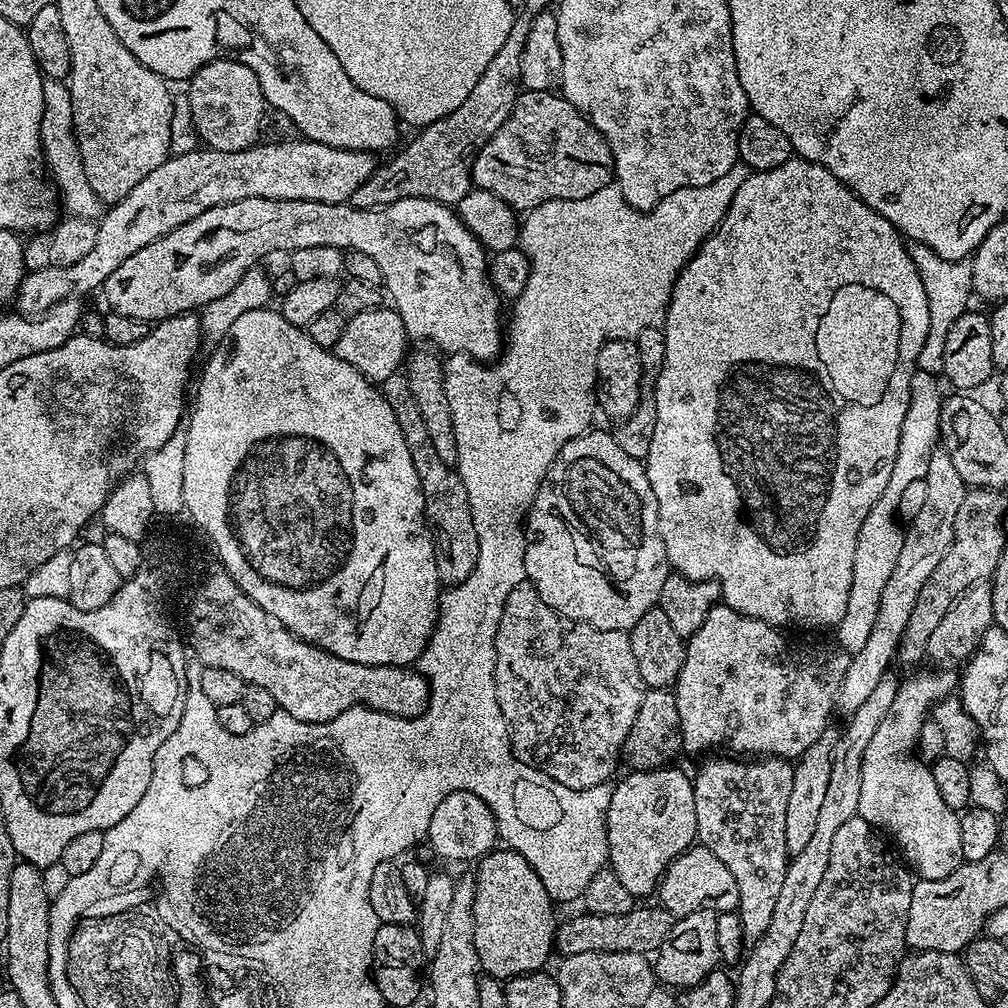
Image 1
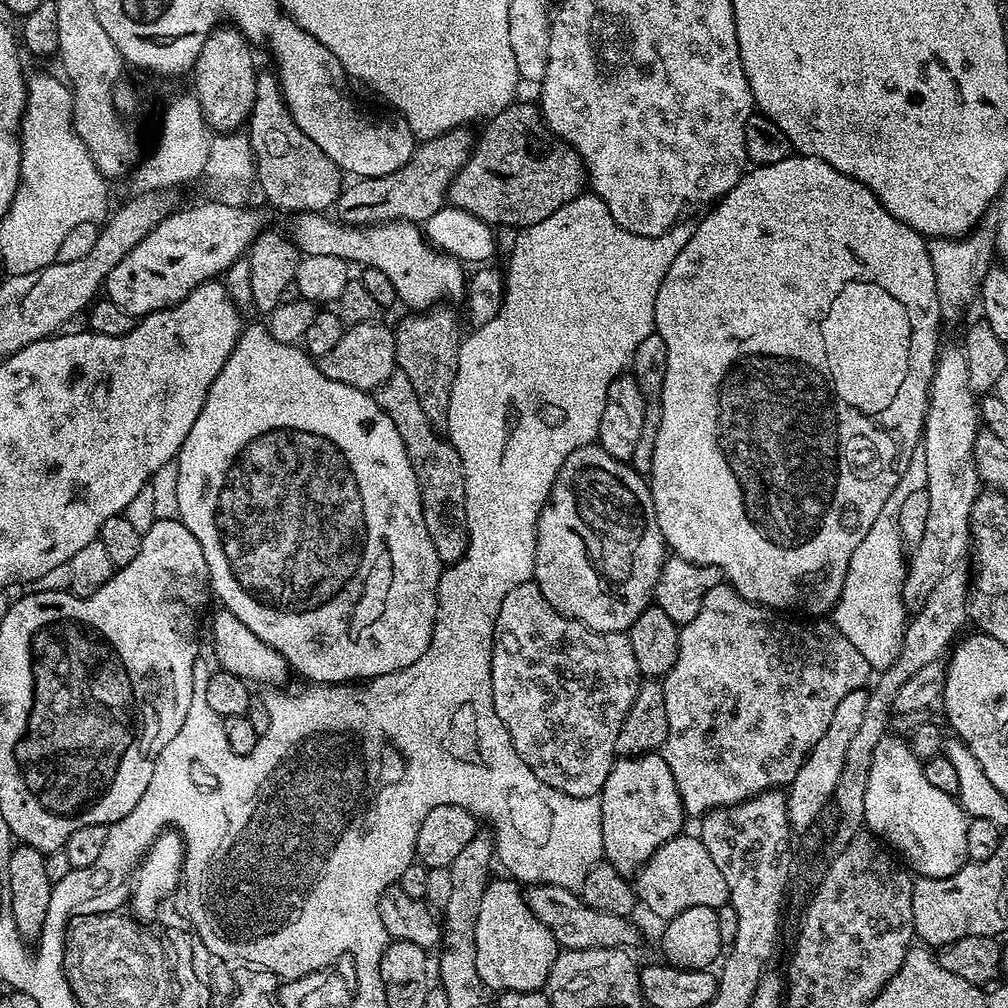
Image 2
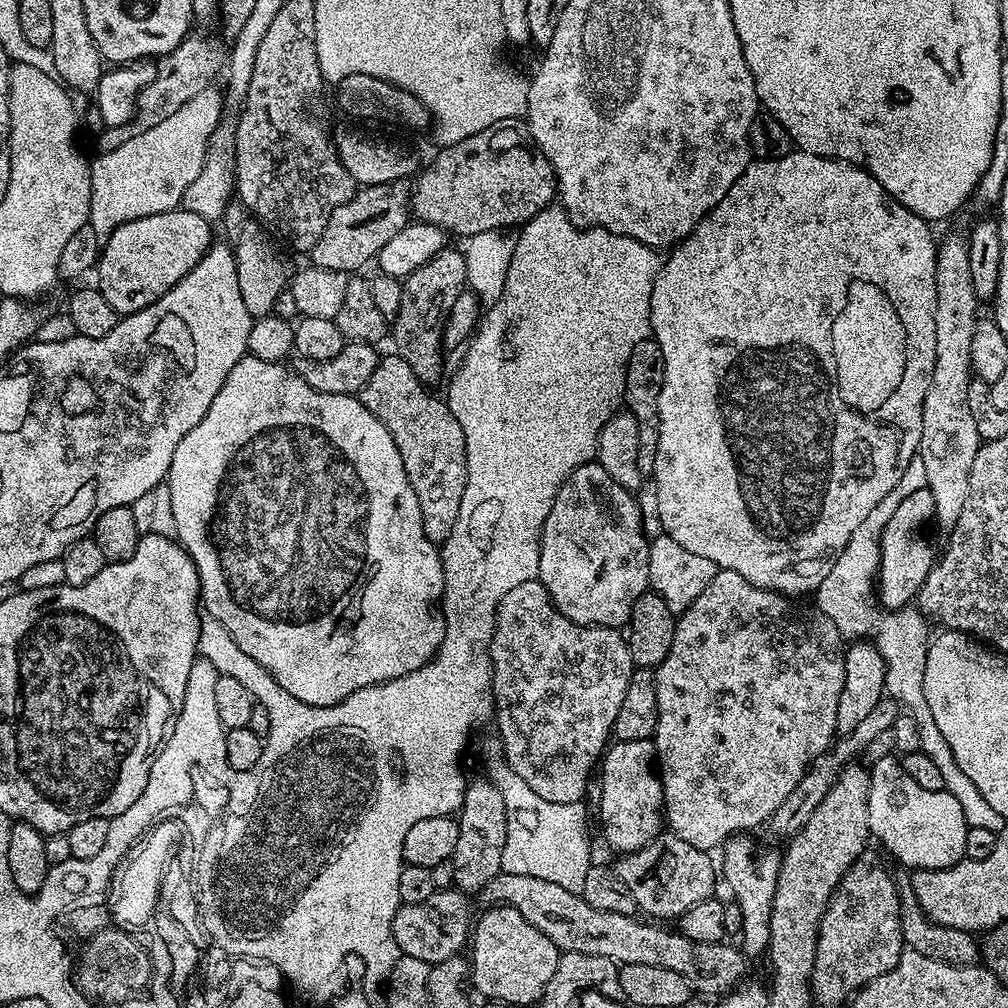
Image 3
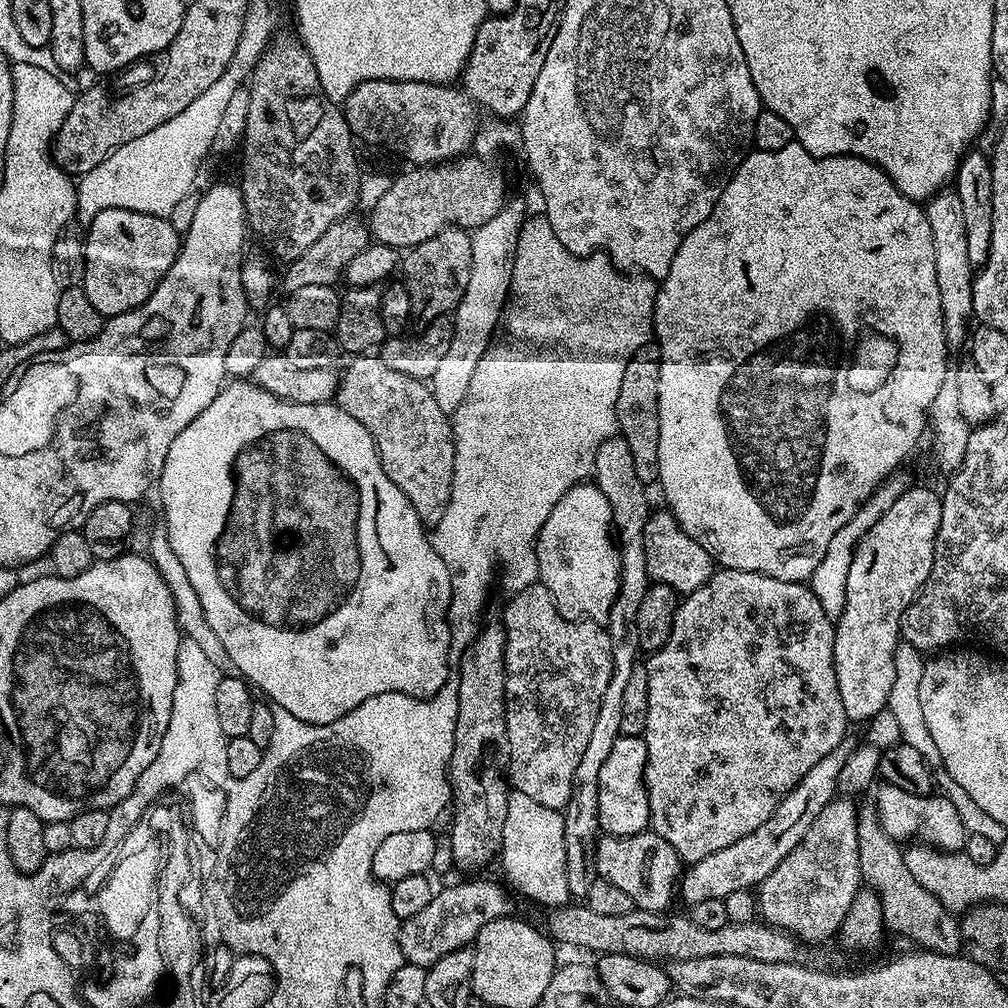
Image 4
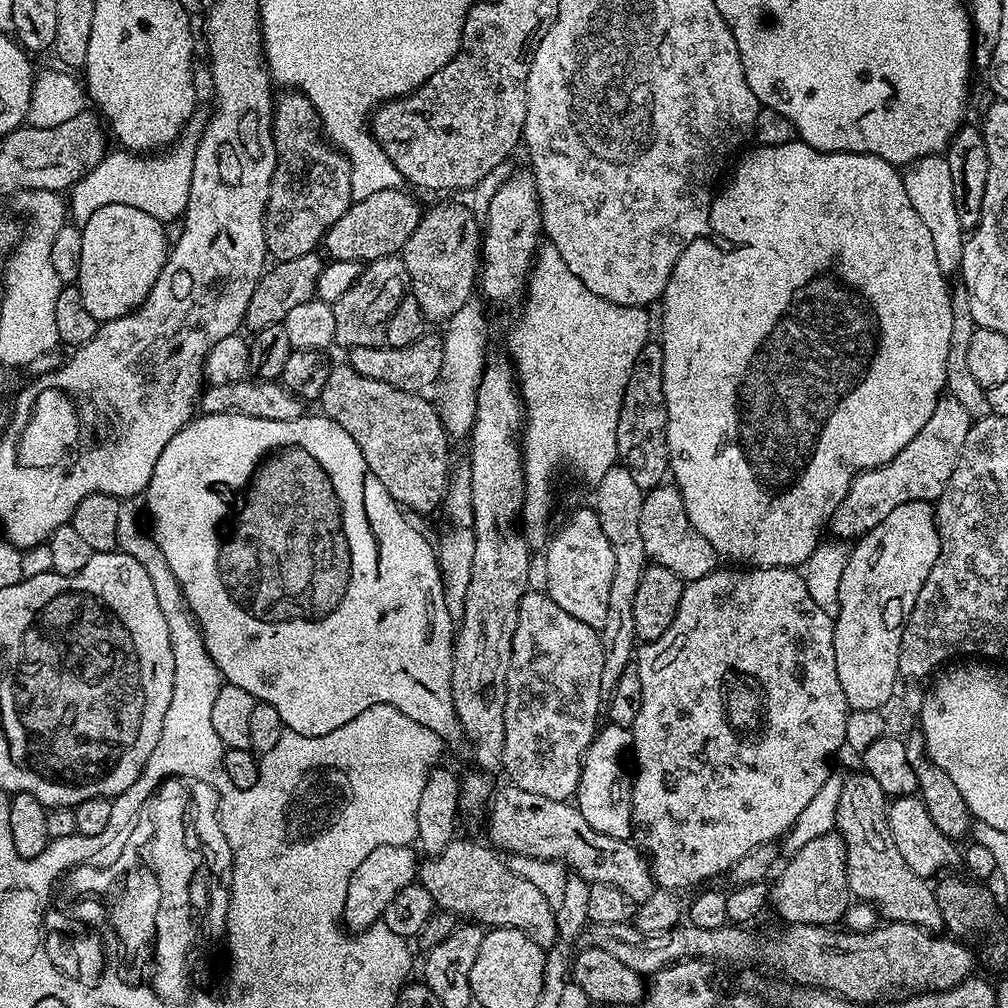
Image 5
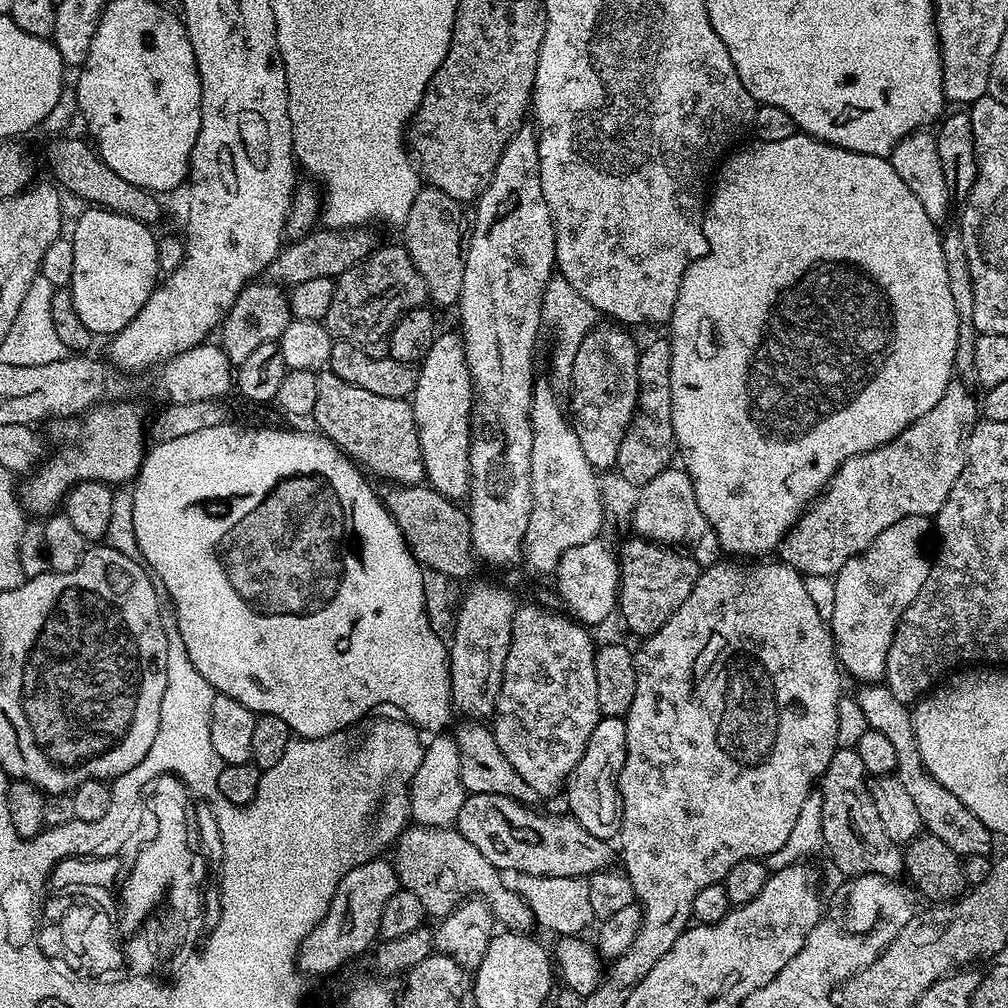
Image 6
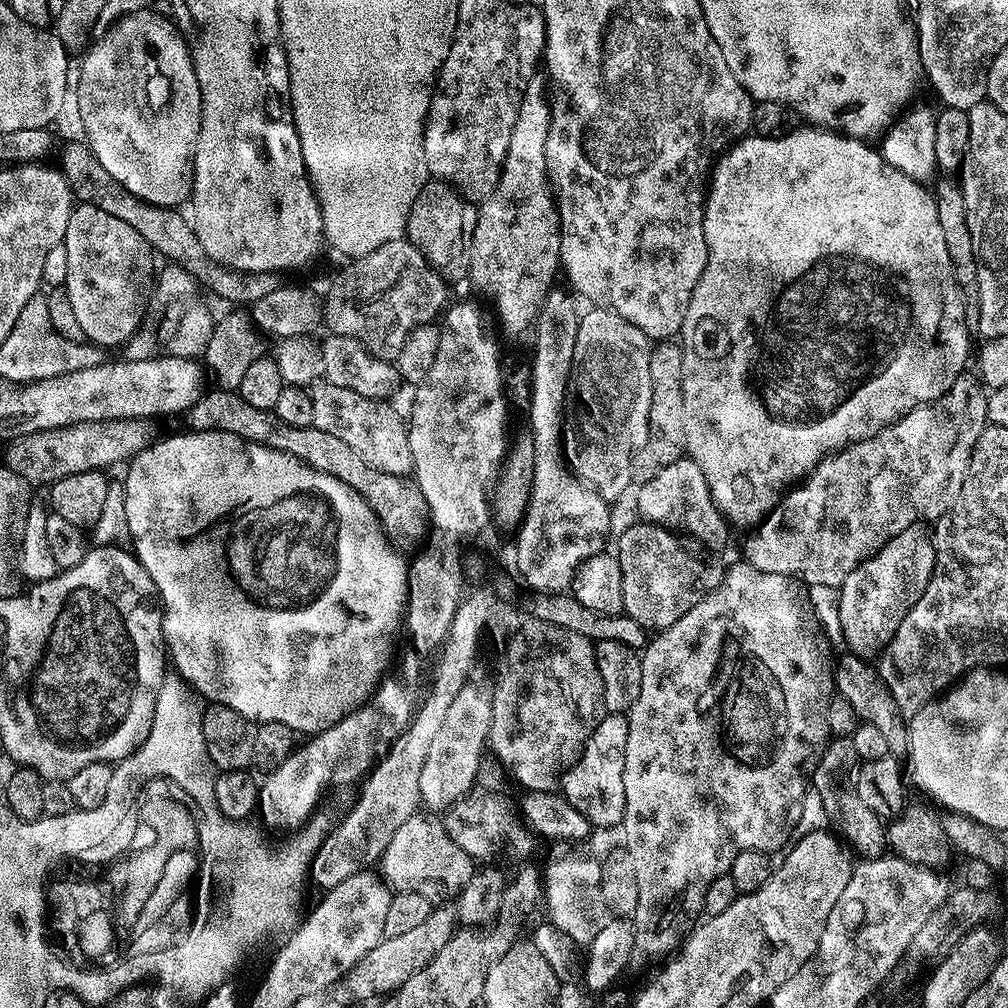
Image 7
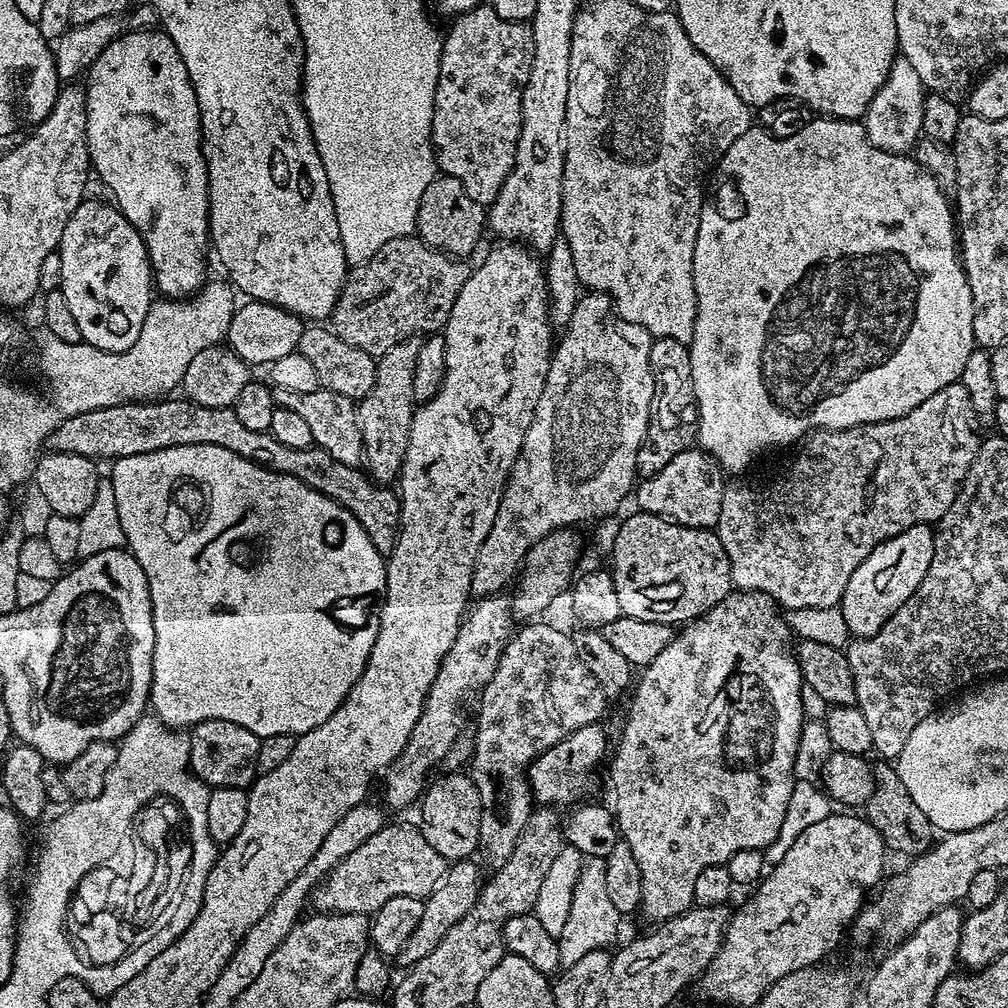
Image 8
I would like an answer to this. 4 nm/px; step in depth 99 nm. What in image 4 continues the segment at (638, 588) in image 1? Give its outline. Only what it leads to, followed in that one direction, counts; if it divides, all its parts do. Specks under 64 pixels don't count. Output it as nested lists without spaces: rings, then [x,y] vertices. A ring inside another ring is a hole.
[[[595,482],[575,484],[558,500],[558,506],[550,510],[550,518],[546,518],[542,530],[536,535],[536,553],[539,583],[550,590],[552,601],[567,620],[600,622],[607,617],[620,585],[620,553],[614,539],[610,502],[606,502],[606,494],[602,494]]]

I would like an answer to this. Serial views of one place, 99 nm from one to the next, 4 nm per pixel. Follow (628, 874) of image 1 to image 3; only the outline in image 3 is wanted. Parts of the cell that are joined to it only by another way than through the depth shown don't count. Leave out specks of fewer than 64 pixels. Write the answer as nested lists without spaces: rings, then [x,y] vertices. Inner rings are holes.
[[[616,740],[605,751],[602,757],[602,763],[598,768],[598,780],[600,776],[600,828],[604,831],[604,840],[610,847],[616,851],[616,854],[623,854],[626,852],[636,852],[642,846],[646,846],[652,839],[660,835],[662,829],[665,827],[666,821],[664,818],[664,795],[662,794],[662,786],[660,785],[660,778],[658,775],[658,768],[656,765],[656,746],[652,740],[639,740],[638,742],[626,742],[625,740]]]

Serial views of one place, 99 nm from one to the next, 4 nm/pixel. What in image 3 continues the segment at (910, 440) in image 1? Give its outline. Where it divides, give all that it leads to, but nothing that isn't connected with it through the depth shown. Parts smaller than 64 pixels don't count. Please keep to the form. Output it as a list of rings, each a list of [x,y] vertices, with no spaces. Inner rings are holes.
[[[917,454],[910,462],[910,466],[906,466],[906,470],[902,470],[902,478],[898,478],[898,486],[894,486],[894,490],[890,490],[890,494],[886,494],[886,498],[882,498],[882,502],[878,502],[878,506],[874,506],[874,510],[870,510],[868,517],[862,521],[862,526],[858,526],[858,530],[854,530],[854,534],[850,534],[850,542],[846,542],[843,550],[832,560],[830,574],[822,580],[815,590],[814,604],[815,607],[822,610],[822,614],[826,614],[826,618],[830,618],[830,622],[834,622],[834,626],[838,626],[841,637],[856,636],[852,638],[867,638],[876,645],[877,650],[882,654],[884,665],[886,666],[885,693],[891,699],[900,701],[901,705],[909,713],[915,714],[916,725],[920,731],[920,747],[922,751],[930,758],[940,760],[942,750],[946,749],[946,738],[942,738],[938,726],[934,726],[934,714],[928,712],[926,698],[924,697],[926,654],[928,653],[930,640],[930,631],[928,632],[928,627],[930,627],[929,621],[919,607],[916,606],[885,610],[874,595],[874,581],[880,570],[880,539],[886,530],[886,524],[890,522],[894,509],[902,503],[902,498],[907,498],[909,494],[914,494],[914,490],[922,490],[926,487],[928,487],[926,466],[922,462],[920,455]]]

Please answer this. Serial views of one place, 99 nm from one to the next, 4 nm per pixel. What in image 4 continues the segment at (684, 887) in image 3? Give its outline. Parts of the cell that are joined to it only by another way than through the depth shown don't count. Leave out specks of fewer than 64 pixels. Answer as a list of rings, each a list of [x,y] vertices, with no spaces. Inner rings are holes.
[[[645,830],[633,836],[601,835],[596,841],[596,875],[614,882],[625,894],[630,894],[633,905],[641,912],[663,913],[678,896],[682,875],[680,855],[657,832]]]

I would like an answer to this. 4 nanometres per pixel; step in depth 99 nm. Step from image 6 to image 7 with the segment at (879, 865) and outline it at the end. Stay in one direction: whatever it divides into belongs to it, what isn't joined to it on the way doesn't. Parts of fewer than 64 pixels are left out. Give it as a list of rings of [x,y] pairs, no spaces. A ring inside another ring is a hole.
[[[836,736],[821,749],[815,764],[813,765],[811,774],[810,774],[810,786],[811,789],[818,794],[818,798],[822,801],[822,806],[825,807],[827,818],[829,823],[833,826],[833,829],[847,842],[847,840],[853,845],[850,845],[855,851],[866,857],[867,859],[875,859],[877,856],[881,855],[886,848],[887,843],[887,831],[881,817],[878,817],[872,810],[870,806],[867,806],[866,802],[862,798],[858,798],[855,789],[848,785],[844,784],[844,778],[846,772],[853,765],[857,763],[857,756],[854,754],[854,746],[849,737],[846,736]]]

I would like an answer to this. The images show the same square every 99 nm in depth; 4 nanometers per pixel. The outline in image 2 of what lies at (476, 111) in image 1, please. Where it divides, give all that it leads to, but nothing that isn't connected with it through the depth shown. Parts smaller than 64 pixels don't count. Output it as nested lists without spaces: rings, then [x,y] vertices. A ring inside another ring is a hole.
[[[468,126],[451,128],[446,134],[438,138],[421,140],[417,143],[414,154],[406,166],[394,170],[394,174],[382,174],[382,178],[356,178],[347,186],[344,186],[334,205],[335,219],[342,224],[355,224],[357,226],[367,226],[369,224],[389,224],[391,220],[411,220],[413,222],[423,222],[429,220],[434,214],[438,214],[440,208],[445,207],[448,191],[462,168],[464,163],[470,158],[474,147],[474,132]]]

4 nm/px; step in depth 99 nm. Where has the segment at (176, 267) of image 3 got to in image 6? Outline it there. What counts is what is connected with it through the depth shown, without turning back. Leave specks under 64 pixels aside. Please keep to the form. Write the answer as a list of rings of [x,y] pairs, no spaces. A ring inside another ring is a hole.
[[[88,206],[85,209],[70,233],[74,246],[74,278],[70,285],[74,310],[78,310],[78,318],[82,318],[86,330],[90,330],[93,337],[111,338],[133,320],[142,306],[146,306],[153,288],[157,287],[156,278],[161,275],[156,249],[158,236],[156,232],[152,233],[153,229],[149,225],[126,214],[118,214],[99,206]]]

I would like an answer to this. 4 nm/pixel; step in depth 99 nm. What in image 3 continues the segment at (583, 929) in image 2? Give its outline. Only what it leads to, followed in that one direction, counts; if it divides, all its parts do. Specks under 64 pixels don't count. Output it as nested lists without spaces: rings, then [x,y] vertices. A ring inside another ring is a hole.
[[[501,870],[490,882],[486,882],[482,896],[489,900],[489,905],[518,910],[518,914],[522,914],[530,926],[542,930],[542,934],[546,934],[546,938],[550,938],[550,942],[554,942],[561,953],[573,952],[606,958],[618,966],[662,966],[662,970],[674,970],[674,974],[682,974],[682,978],[686,978],[699,995],[701,992],[704,996],[715,998],[733,991],[745,979],[746,957],[739,947],[731,948],[728,942],[694,942],[679,930],[667,932],[659,928],[664,926],[656,922],[645,922],[636,916],[610,914],[606,910],[594,910],[594,906],[590,906],[583,895],[565,890],[555,882],[546,882],[543,878],[530,878],[530,874],[510,874]]]

